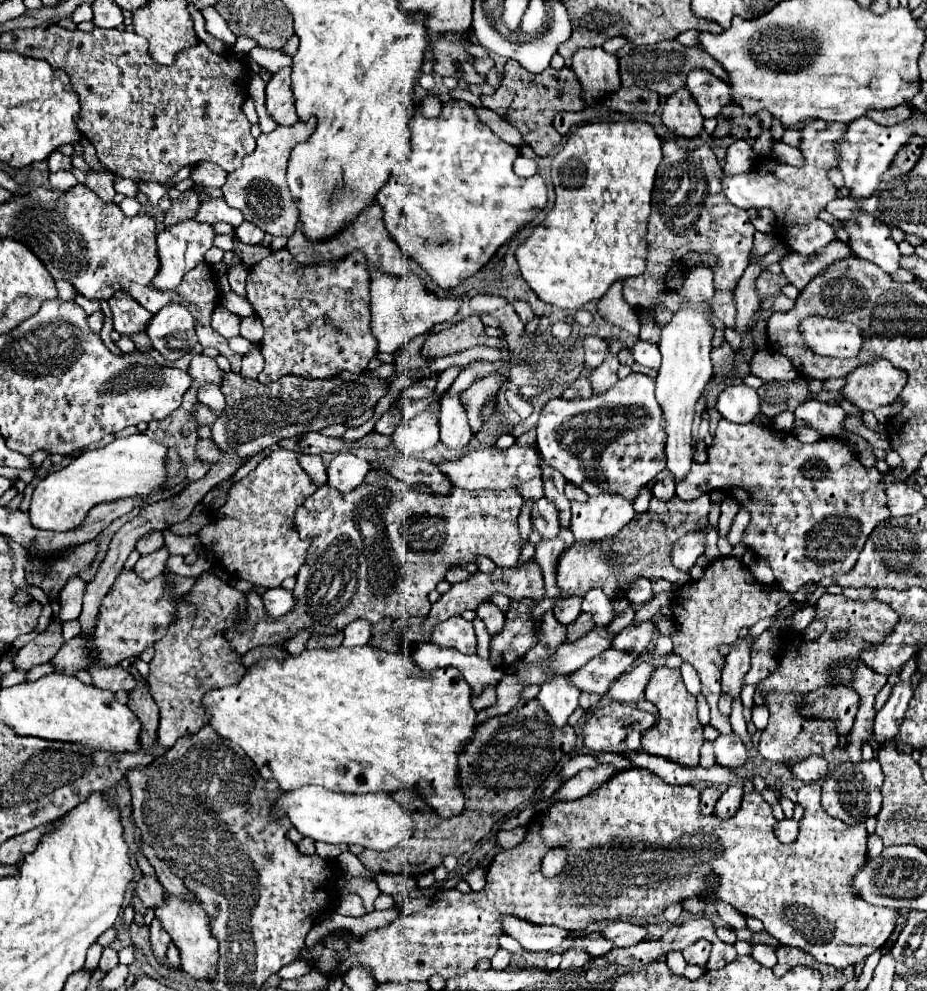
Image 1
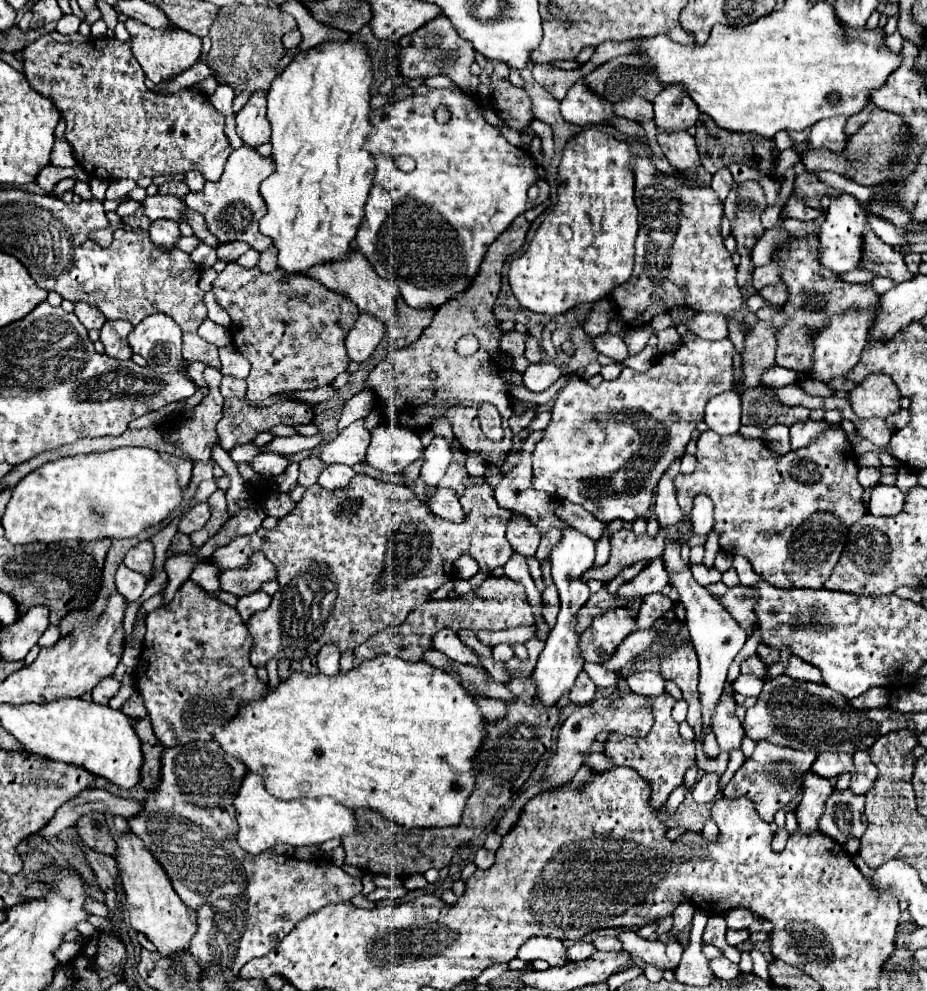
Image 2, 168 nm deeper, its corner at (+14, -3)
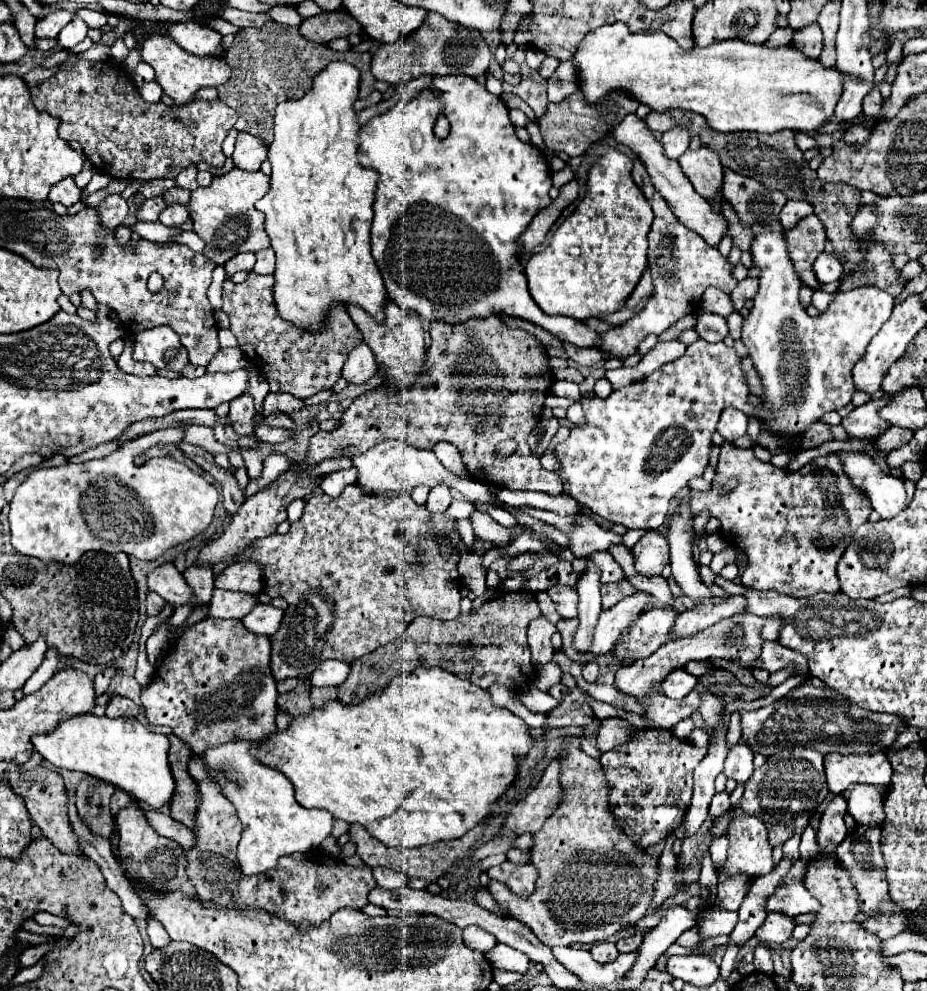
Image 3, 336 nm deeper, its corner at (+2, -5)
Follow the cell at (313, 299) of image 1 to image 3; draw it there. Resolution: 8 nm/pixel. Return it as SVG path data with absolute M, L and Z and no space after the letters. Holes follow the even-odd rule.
M250 272L244 284L236 284L232 292L222 294L222 310L230 318L230 330L238 338L238 346L246 352L250 364L266 376L270 392L288 392L296 398L308 398L332 388L340 380L340 370L350 350L362 342L356 324L342 306L336 306L336 310L328 314L324 334L304 334L304 330L296 330L276 314L272 306L272 282L272 276Z

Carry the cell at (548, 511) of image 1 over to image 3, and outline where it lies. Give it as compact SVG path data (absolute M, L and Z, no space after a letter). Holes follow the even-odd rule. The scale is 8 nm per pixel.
M526 552L526 554L520 554L514 560L510 560L506 570L508 572L526 572L526 570L530 570L534 566L534 562L536 562L536 554Z

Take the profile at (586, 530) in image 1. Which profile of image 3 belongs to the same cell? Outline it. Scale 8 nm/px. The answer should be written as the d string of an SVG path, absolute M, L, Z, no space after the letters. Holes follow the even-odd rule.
M588 562L588 570L576 584L576 592L580 596L578 604L578 618L580 628L576 632L574 646L578 652L588 652L588 642L592 640L592 626L600 614L600 574L592 562Z

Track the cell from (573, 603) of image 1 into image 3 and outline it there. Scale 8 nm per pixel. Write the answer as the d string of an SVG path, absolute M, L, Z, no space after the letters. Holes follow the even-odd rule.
M556 584L556 586L548 588L546 594L552 598L552 602L556 604L556 612L562 618L576 618L576 614L578 614L578 598L576 598L574 588Z

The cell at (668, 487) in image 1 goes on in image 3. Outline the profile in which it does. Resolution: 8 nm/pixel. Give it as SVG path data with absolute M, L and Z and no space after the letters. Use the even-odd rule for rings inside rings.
M650 530L634 544L632 556L634 566L640 574L656 576L668 564L668 542L660 532Z

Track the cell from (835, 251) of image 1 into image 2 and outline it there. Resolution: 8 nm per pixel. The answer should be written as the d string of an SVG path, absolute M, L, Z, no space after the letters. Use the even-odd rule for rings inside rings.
M772 260L770 264L754 270L754 276L752 276L752 288L754 290L760 290L762 286L768 286L768 284L778 284L782 280L782 272L778 268L778 262L780 260Z

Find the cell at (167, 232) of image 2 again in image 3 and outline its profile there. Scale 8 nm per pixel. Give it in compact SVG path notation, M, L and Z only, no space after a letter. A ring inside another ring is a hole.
M172 204L172 206L166 206L158 218L164 226L178 226L182 222L188 220L188 212L182 204Z

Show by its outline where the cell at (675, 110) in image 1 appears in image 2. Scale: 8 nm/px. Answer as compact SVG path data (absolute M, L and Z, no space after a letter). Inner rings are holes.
M686 130L658 132L656 140L676 170L690 170L700 164L694 138Z

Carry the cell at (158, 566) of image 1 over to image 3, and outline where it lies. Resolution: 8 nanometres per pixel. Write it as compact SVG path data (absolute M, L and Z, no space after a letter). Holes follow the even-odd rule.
M148 592L148 598L146 598L146 612L148 612L148 616L158 616L158 614L162 612L164 604L166 604L166 602L164 602L158 594Z

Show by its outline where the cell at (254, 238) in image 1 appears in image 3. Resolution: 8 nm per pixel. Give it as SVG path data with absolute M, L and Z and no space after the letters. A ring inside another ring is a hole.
M252 252L238 254L238 256L234 256L232 260L228 260L228 262L224 264L224 270L228 272L228 276L232 276L232 274L236 274L236 272L242 272L242 270L250 272L252 268L254 268L254 254L252 254Z

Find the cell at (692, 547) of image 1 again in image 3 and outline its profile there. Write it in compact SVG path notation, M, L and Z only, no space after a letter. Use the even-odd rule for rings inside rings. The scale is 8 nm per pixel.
M640 592L634 594L632 598L624 598L624 602L618 602L616 606L602 610L598 616L598 622L594 626L594 634L592 634L592 644L590 644L590 652L596 656L602 656L606 652L610 652L610 648L616 644L616 640L620 638L622 630L638 618L640 612L646 610L646 604L652 600L650 594Z

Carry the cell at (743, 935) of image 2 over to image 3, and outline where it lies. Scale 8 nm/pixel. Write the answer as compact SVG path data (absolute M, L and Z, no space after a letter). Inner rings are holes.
M768 914L766 922L756 932L756 938L764 944L782 944L790 940L794 928L796 928L794 918L784 914Z

